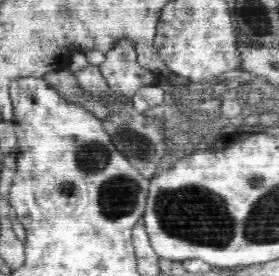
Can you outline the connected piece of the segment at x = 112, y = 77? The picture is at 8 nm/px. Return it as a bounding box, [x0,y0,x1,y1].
[98,41,158,98]

